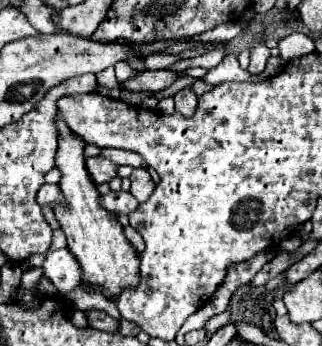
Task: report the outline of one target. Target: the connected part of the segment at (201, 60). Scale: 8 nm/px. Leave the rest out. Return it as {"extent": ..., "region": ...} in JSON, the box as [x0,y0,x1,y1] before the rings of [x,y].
{"extent":[166,51,224,71],"region":[[[212,51],[208,55],[198,55],[194,59],[188,59],[188,61],[178,61],[174,65],[167,67],[166,69],[172,69],[174,71],[184,71],[188,68],[204,67],[204,69],[212,69],[216,67],[220,61],[222,61],[224,55],[220,55],[218,51]]]}

